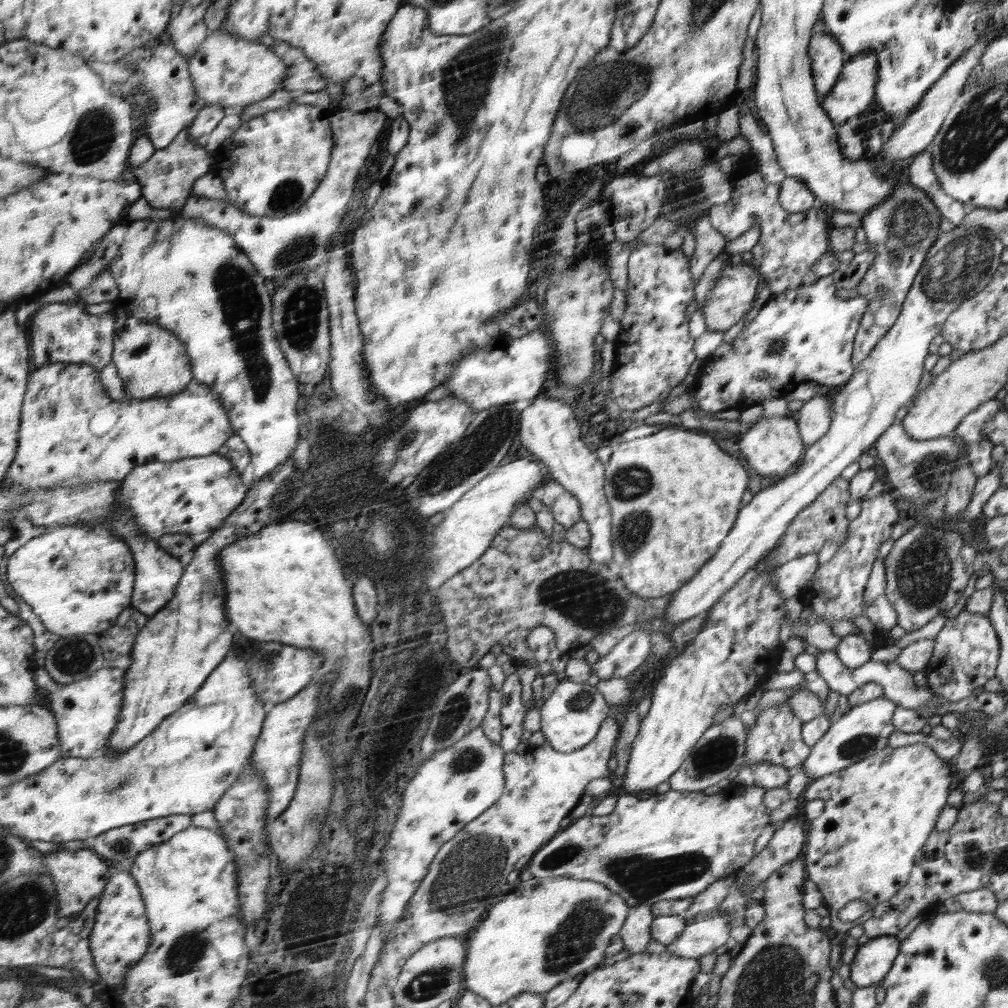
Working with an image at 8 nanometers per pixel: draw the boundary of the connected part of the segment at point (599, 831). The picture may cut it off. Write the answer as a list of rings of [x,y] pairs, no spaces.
[[[748,785],[744,794],[721,796],[718,794],[705,795],[703,791],[698,792],[678,792],[670,789],[664,794],[652,794],[648,799],[639,799],[628,793],[620,792],[617,795],[617,803],[614,810],[606,816],[594,816],[591,813],[575,819],[560,834],[558,833],[544,848],[538,850],[536,856],[530,861],[529,870],[535,878],[542,877],[568,877],[582,880],[591,880],[601,882],[604,886],[609,887],[614,894],[621,895],[626,902],[632,907],[638,905],[654,904],[660,901],[669,901],[670,899],[681,899],[686,897],[696,897],[697,894],[704,893],[714,882],[720,881],[722,877],[728,877],[734,874],[738,869],[748,865],[754,855],[755,842],[762,834],[762,831],[768,822],[770,822],[770,807],[764,803],[767,788],[758,785]]]

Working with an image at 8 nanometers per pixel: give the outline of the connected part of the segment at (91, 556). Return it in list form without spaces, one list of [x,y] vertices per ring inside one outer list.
[[[64,526],[52,528],[43,536],[22,546],[9,562],[9,580],[23,601],[33,606],[50,632],[60,636],[74,636],[89,632],[103,633],[113,628],[121,614],[133,604],[137,589],[137,559],[132,547],[113,532],[91,526]]]

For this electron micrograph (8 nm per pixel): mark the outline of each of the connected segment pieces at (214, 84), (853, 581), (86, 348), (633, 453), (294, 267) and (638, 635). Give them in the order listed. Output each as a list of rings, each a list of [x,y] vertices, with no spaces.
[[[216,30],[212,36],[206,38],[198,55],[190,62],[190,72],[197,93],[204,98],[209,105],[222,106],[224,108],[244,108],[254,104],[278,91],[286,78],[286,63],[278,58],[278,54],[256,41],[246,41],[244,37],[228,31]]]
[[[877,480],[861,499],[861,514],[854,516],[849,527],[846,542],[839,546],[834,557],[826,564],[818,565],[814,576],[797,594],[804,607],[812,608],[814,614],[831,624],[835,620],[852,620],[864,615],[863,595],[873,562],[878,559],[878,549],[890,539],[892,530],[900,518],[892,495],[894,492],[886,487],[882,480]]]
[[[76,299],[44,304],[33,318],[31,349],[34,350],[36,369],[56,362],[68,362],[90,364],[101,372],[109,364],[113,364],[118,316],[120,313],[117,310],[91,316],[86,313],[84,304]]]
[[[675,426],[623,441],[612,451],[605,464],[605,497],[612,507],[613,560],[620,567],[621,581],[630,593],[658,598],[686,585],[732,530],[746,486],[748,472],[736,458],[722,452],[707,432]]]
[[[339,109],[330,117],[330,122],[336,143],[333,146],[333,160],[329,161],[328,173],[317,186],[316,192],[297,211],[281,217],[261,217],[240,210],[228,200],[213,200],[203,196],[190,197],[183,210],[185,217],[202,219],[210,226],[233,234],[236,242],[249,255],[257,273],[268,280],[270,287],[281,286],[295,274],[310,274],[322,264],[327,264],[330,242],[346,214],[358,170],[366,164],[368,152],[384,128],[384,113],[378,110],[356,113]]]
[[[633,631],[620,639],[608,654],[600,656],[598,662],[590,667],[590,674],[601,679],[627,677],[646,663],[650,650],[650,635],[646,631]]]

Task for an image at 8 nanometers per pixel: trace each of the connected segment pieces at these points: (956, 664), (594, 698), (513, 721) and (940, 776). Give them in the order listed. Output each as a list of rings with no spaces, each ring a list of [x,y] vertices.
[[[964,609],[954,618],[948,619],[944,627],[935,637],[933,656],[926,667],[927,686],[932,694],[942,696],[942,700],[960,702],[968,696],[974,695],[974,690],[986,684],[990,678],[994,678],[996,664],[998,664],[998,650],[1001,650],[1001,642],[998,642],[996,628],[987,614],[978,614]]]
[[[568,678],[562,679],[557,684],[554,692],[538,708],[541,714],[541,731],[546,742],[557,751],[574,752],[589,744],[601,730],[601,725],[608,716],[606,698],[587,682],[574,682]]]
[[[518,674],[506,677],[500,690],[501,696],[501,739],[499,745],[507,752],[515,750],[524,741],[527,733],[522,723],[529,708],[522,702],[522,684]]]
[[[916,743],[906,745],[898,748],[885,748],[876,754],[871,754],[868,758],[847,766],[845,769],[827,774],[825,777],[818,777],[810,780],[809,784],[803,790],[804,800],[814,800],[820,798],[824,801],[824,808],[822,814],[816,819],[810,821],[809,838],[806,841],[806,850],[803,857],[808,867],[809,879],[817,886],[817,889],[822,893],[823,904],[829,909],[829,917],[831,925],[829,930],[831,932],[847,932],[849,924],[838,919],[838,910],[844,908],[848,902],[852,900],[864,900],[868,902],[873,908],[880,903],[886,902],[889,898],[896,896],[896,894],[910,880],[913,874],[913,866],[917,864],[917,857],[920,855],[920,850],[924,848],[925,842],[929,838],[929,834],[934,834],[937,830],[937,820],[940,817],[942,810],[950,810],[950,786],[954,786],[954,782],[959,782],[962,786],[962,780],[955,777],[954,760],[946,760],[942,758],[942,754],[938,754],[938,750],[934,750],[934,746],[928,746],[924,743]]]

